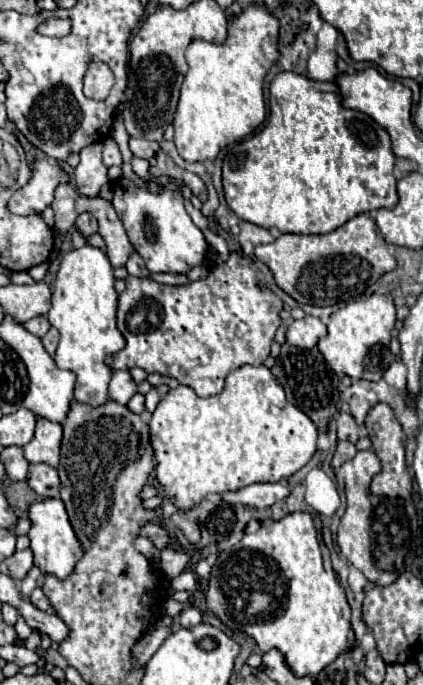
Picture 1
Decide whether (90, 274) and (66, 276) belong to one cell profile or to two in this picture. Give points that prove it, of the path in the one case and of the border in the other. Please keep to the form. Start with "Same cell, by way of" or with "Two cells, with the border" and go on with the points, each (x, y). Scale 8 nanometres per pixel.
Same cell, by way of (78, 274)

